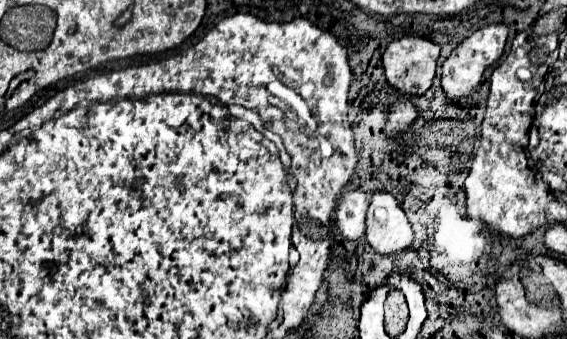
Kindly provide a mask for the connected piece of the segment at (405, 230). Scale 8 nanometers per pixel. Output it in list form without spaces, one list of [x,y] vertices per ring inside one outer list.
[[[377,190],[371,194],[365,219],[365,237],[379,254],[393,254],[413,244],[413,230],[395,196]]]

